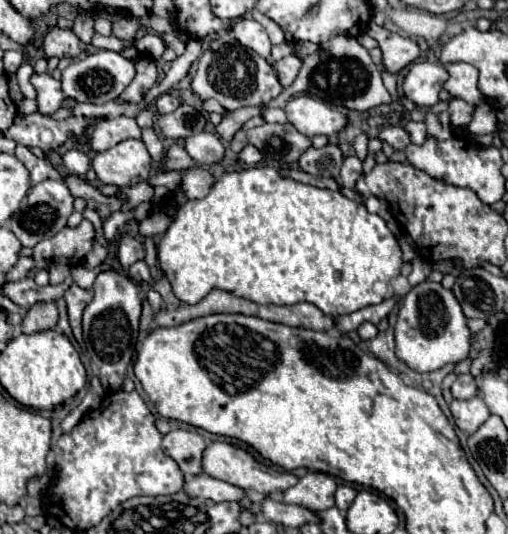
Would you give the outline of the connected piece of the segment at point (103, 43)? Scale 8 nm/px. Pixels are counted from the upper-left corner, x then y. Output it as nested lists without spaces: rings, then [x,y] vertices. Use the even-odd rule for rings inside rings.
[[[95,35],[91,45],[95,49],[111,49],[111,51],[117,51],[121,53],[123,49],[129,49],[129,47],[135,47],[135,39],[131,41],[125,41],[125,39],[117,39],[117,37],[101,37],[101,35]]]

